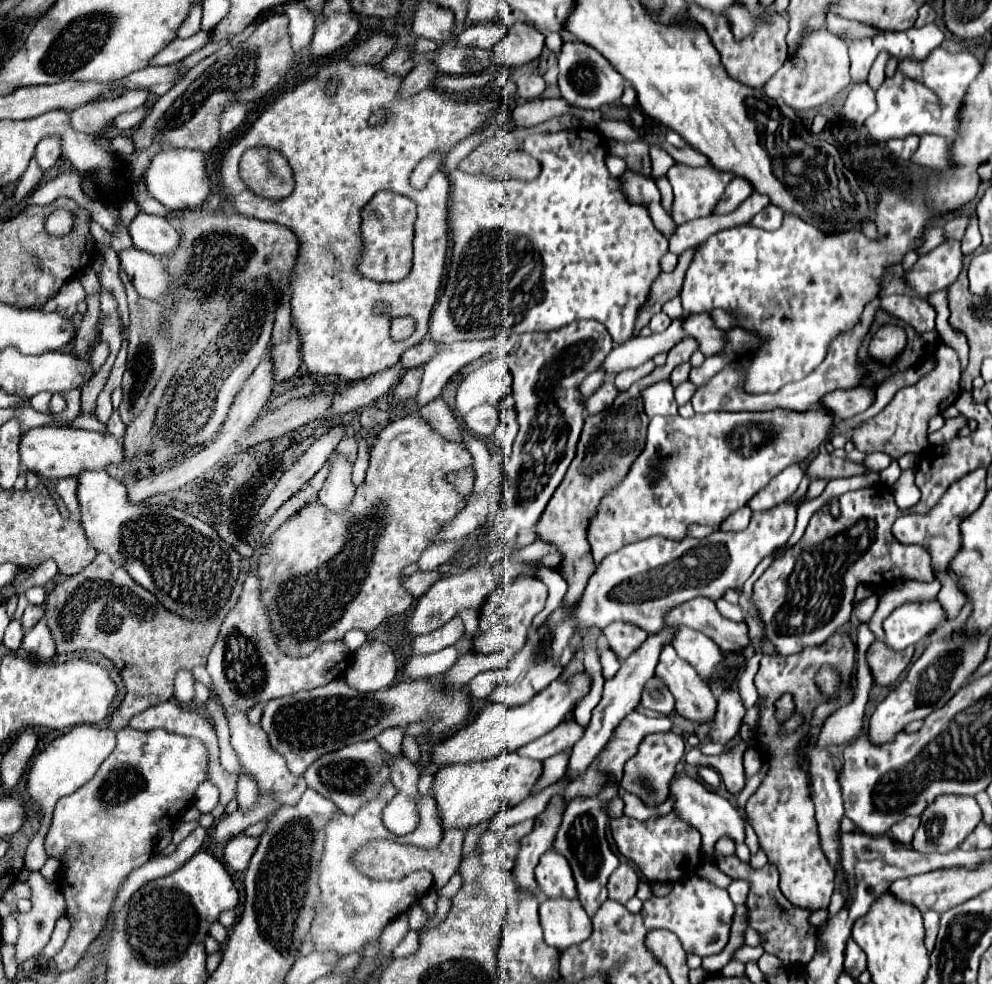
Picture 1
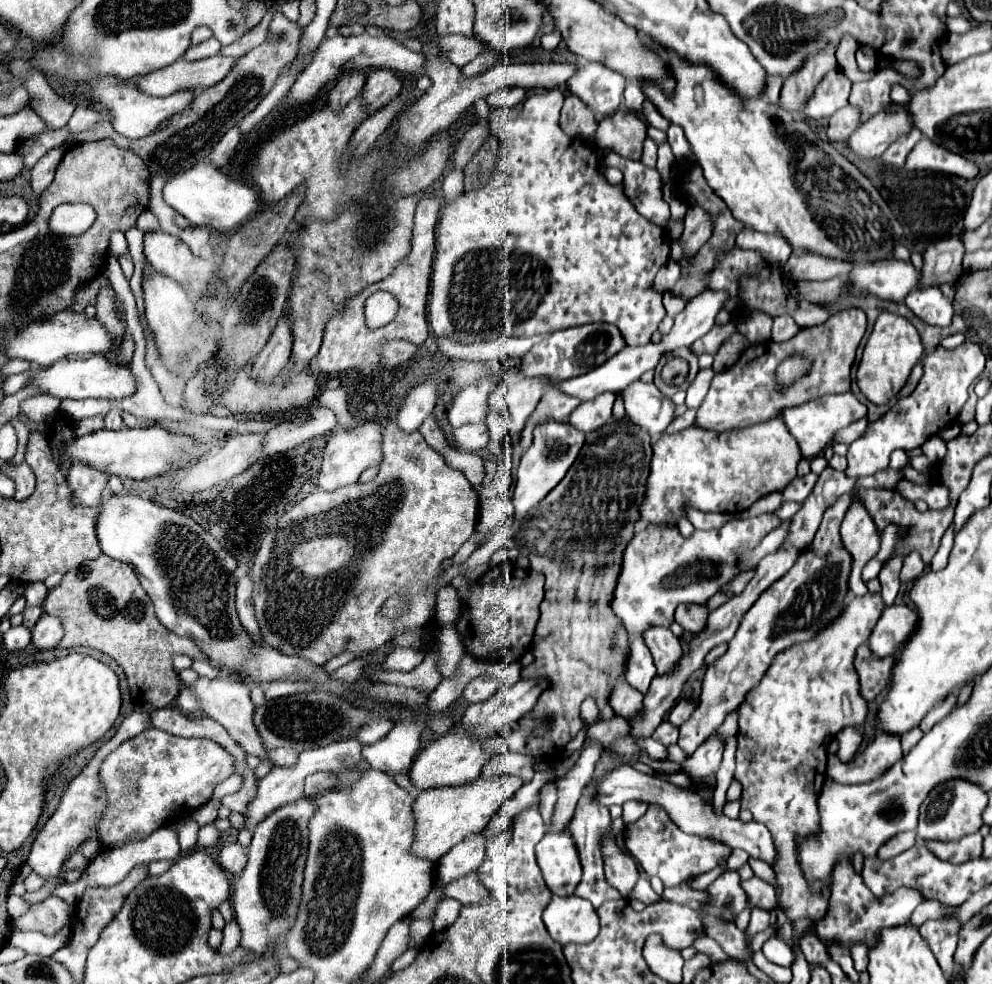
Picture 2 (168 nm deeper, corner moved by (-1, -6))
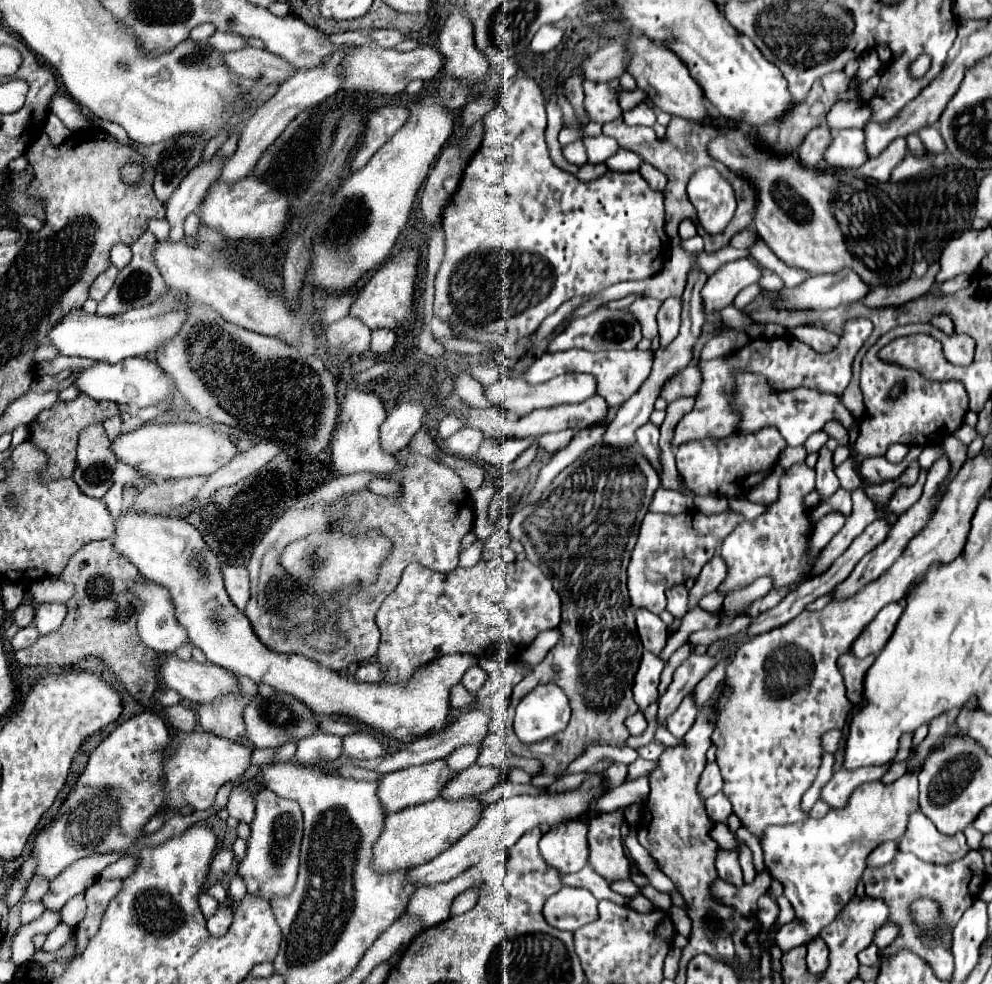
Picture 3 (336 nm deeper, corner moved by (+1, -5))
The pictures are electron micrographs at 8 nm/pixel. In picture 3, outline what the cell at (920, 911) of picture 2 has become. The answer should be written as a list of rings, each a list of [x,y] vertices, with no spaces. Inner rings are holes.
[[[886,922],[886,924],[878,930],[878,934],[876,934],[876,938],[874,938],[874,944],[880,946],[880,948],[886,948],[886,946],[890,946],[890,944],[896,940],[898,932],[900,932],[900,926],[898,926],[896,922],[892,922],[892,924]]]

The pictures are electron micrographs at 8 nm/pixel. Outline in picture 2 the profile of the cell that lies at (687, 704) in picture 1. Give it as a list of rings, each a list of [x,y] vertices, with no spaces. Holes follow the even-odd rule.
[[[650,627],[648,631],[644,631],[642,639],[654,657],[658,675],[664,675],[666,671],[670,671],[670,667],[674,667],[676,661],[682,657],[680,641],[666,627]]]

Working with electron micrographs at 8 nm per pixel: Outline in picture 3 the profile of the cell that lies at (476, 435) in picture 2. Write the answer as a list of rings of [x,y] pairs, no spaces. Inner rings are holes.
[[[466,426],[466,428],[460,428],[458,432],[454,432],[454,434],[446,440],[446,446],[448,446],[450,452],[456,454],[456,456],[472,458],[472,456],[478,452],[482,440],[484,440],[484,434],[482,434],[480,430]]]

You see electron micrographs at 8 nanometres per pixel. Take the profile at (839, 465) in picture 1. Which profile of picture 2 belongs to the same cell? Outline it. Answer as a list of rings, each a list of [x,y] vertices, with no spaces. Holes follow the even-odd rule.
[[[808,473],[808,475],[802,475],[802,477],[794,477],[784,489],[782,489],[782,499],[784,501],[796,501],[796,503],[802,503],[802,499],[808,497],[808,493],[812,493],[812,487],[816,483],[816,475],[814,473]]]

